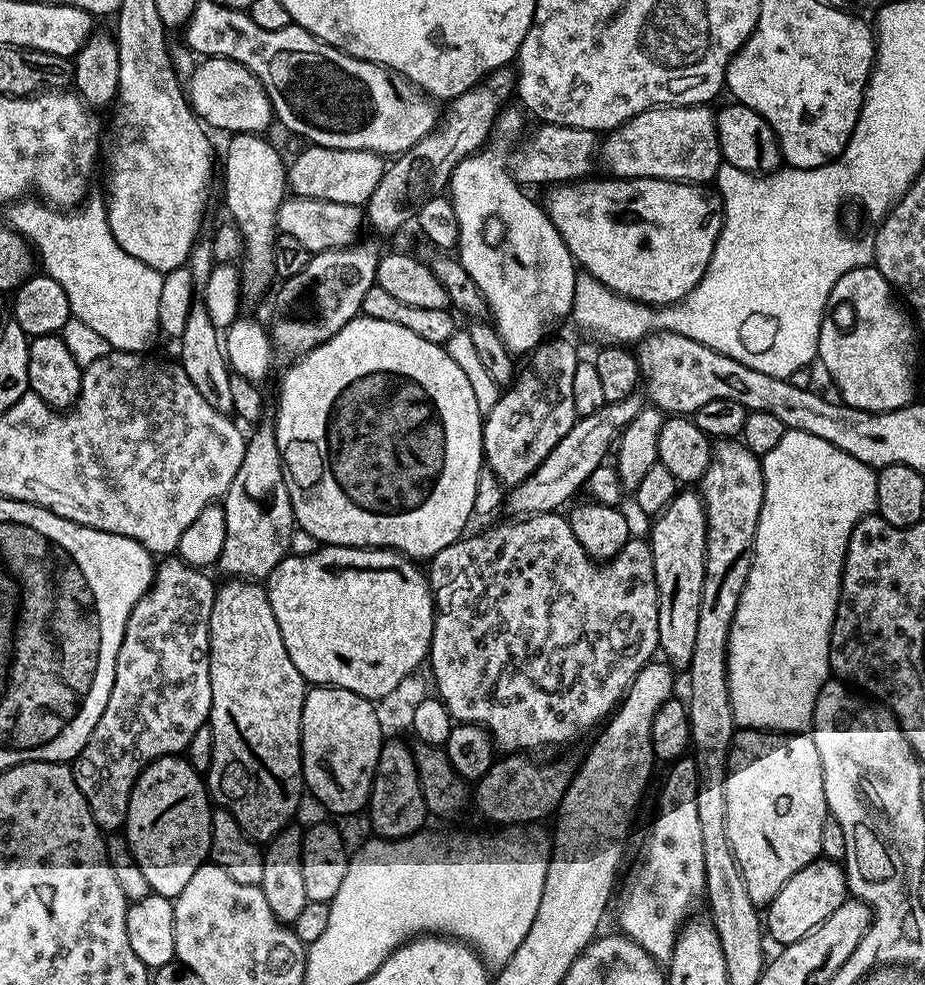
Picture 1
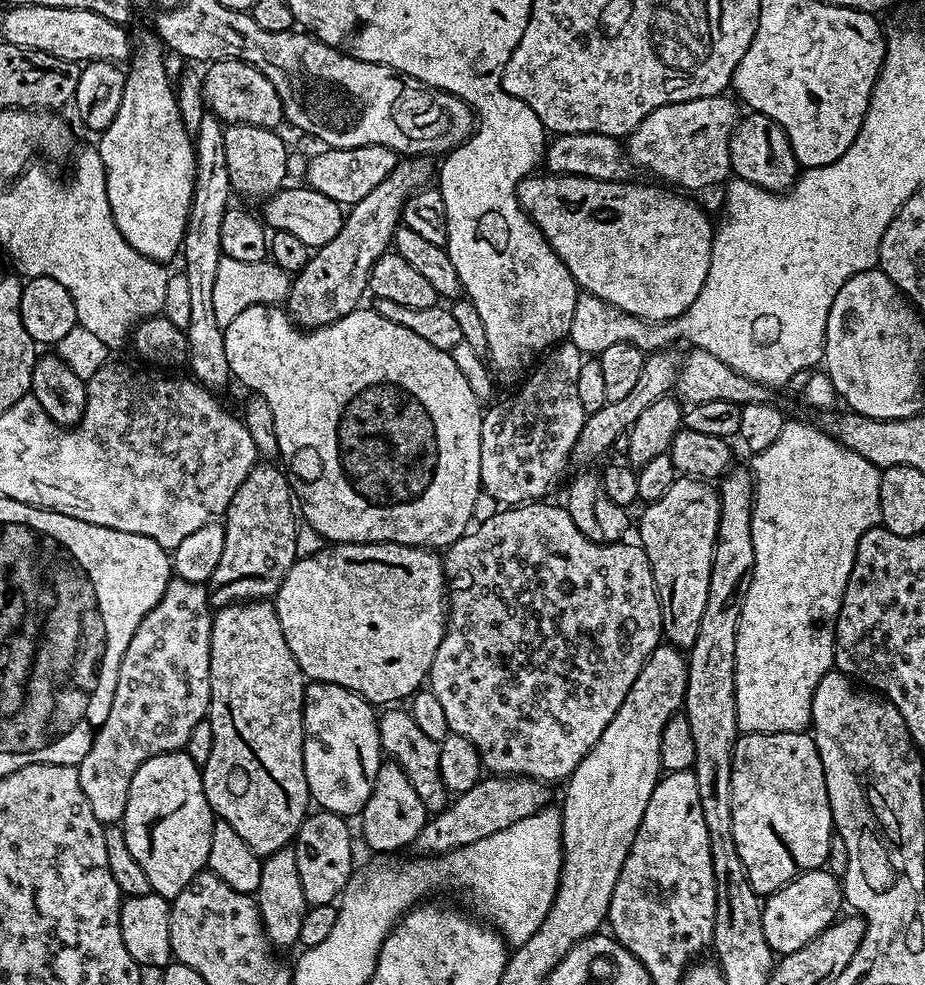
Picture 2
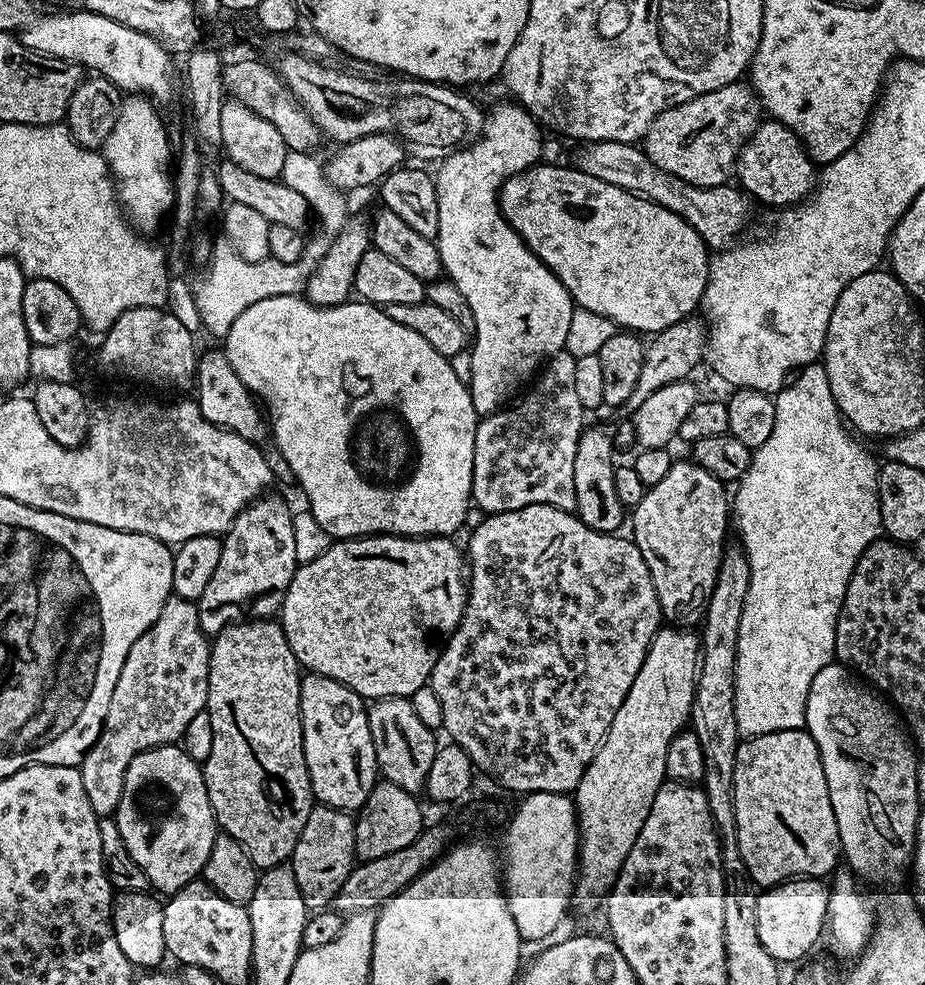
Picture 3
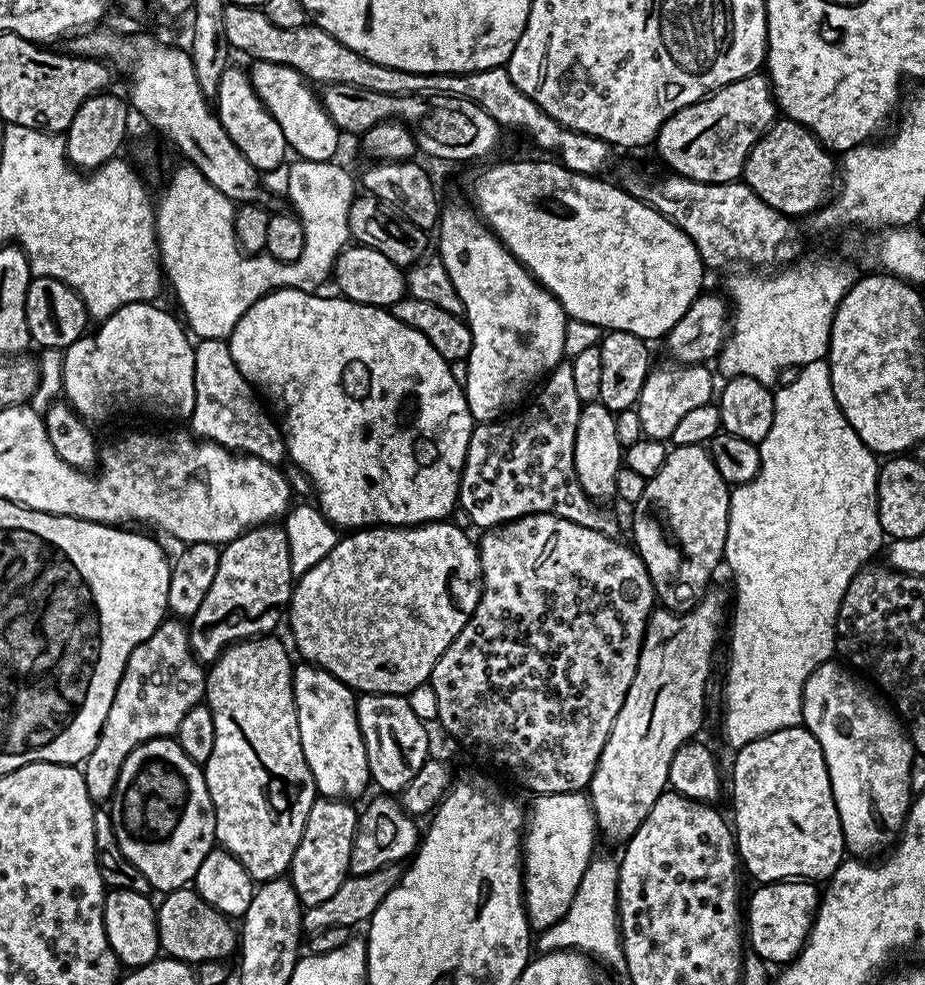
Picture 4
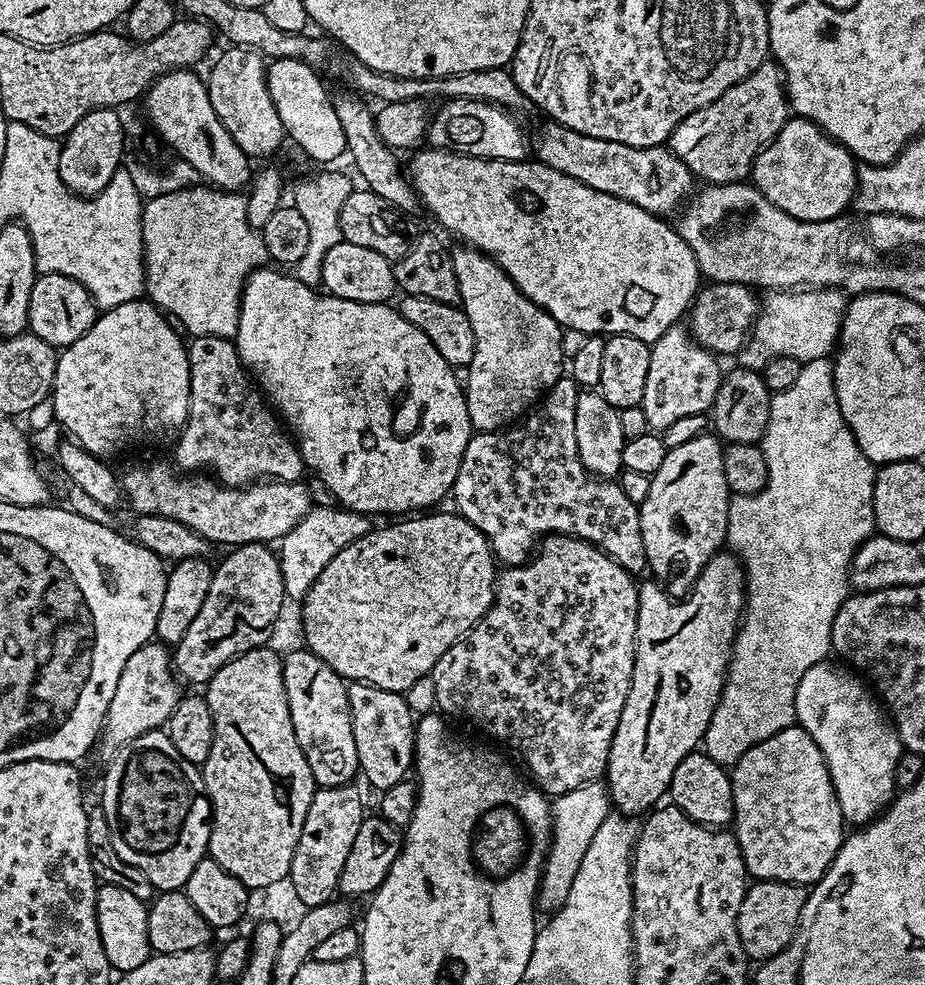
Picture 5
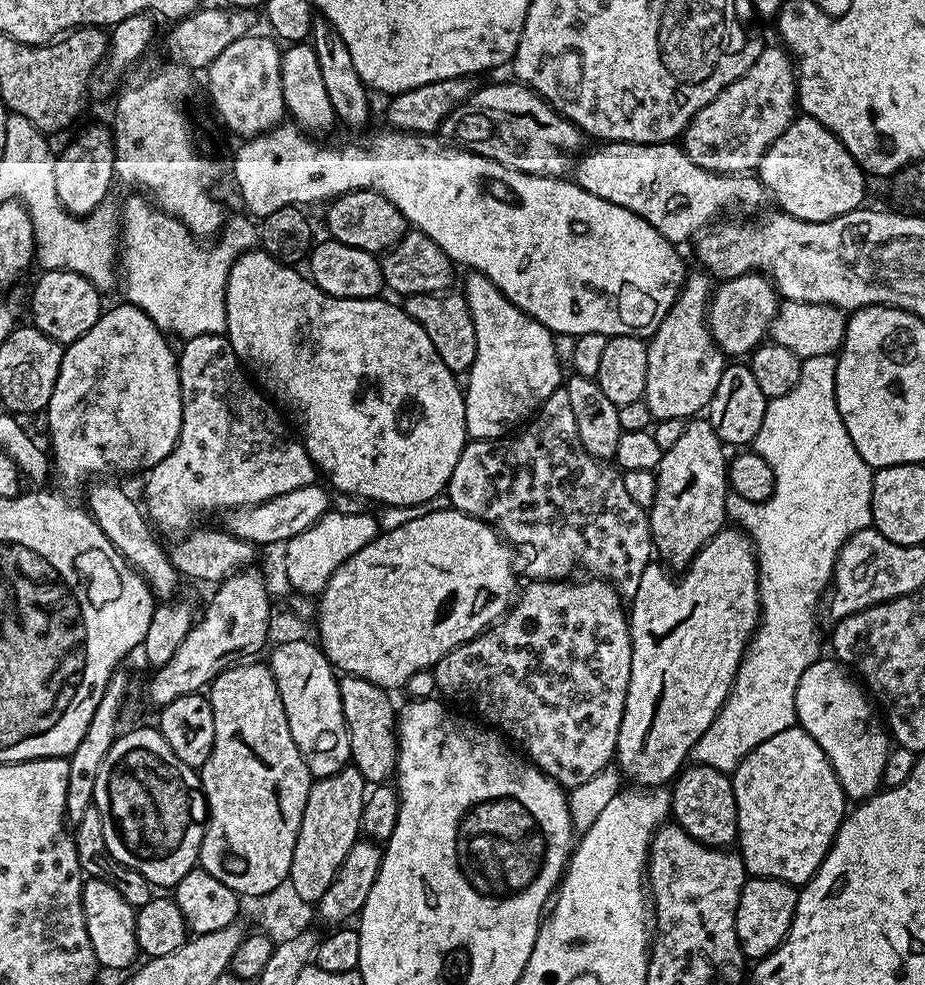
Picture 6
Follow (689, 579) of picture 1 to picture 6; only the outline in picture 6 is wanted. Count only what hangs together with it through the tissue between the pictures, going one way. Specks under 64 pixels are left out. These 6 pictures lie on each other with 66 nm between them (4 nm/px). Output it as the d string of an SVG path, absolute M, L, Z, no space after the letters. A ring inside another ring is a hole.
M692 418L685 423L682 438L678 438L674 446L667 448L664 457L660 459L660 466L656 472L656 493L648 512L648 524L652 528L652 542L655 551L669 569L687 568L697 554L720 533L720 529L725 527L730 503L730 489L728 460L724 452L726 452L725 445L720 443L718 434L712 428L712 423L707 418Z

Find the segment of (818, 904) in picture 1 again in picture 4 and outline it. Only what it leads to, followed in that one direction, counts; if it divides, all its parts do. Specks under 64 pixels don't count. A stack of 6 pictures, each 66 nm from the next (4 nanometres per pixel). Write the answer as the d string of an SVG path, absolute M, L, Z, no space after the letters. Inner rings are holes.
M781 880L774 884L760 884L757 892L746 900L746 944L753 953L769 965L787 966L804 948L808 931L816 918L818 888L806 880Z

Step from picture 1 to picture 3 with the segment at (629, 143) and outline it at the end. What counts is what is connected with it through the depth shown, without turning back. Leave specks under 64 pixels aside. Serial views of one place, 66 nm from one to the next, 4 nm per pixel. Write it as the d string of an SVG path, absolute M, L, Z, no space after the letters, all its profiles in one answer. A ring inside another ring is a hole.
M744 82L727 84L713 92L695 96L690 102L682 102L670 110L662 110L662 114L658 114L649 126L642 147L654 166L662 166L662 170L682 178L682 182L690 182L699 188L717 188L733 179L740 151L760 123L762 105L755 90Z

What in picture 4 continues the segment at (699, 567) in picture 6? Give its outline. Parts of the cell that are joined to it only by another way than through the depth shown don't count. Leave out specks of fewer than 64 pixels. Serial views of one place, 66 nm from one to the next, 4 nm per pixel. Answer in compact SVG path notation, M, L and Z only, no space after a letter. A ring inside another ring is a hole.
M715 590L705 592L689 612L656 610L648 619L634 682L630 682L630 690L626 690L626 702L622 702L622 710L618 710L618 718L614 718L610 738L606 738L606 746L602 746L594 778L586 789L596 815L596 827L603 839L605 836L608 840L627 842L634 830L642 826L654 802L658 802L668 788L674 750L699 733L696 731L704 720L704 699L708 696L708 679L712 676L712 655L716 652L716 639L720 636L720 623L723 620L725 623L724 596Z

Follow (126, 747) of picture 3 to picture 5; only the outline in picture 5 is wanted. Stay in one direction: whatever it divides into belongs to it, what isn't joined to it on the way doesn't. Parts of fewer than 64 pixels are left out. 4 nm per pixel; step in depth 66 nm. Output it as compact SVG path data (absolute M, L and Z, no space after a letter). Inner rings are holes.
M149 642L134 650L122 670L122 678L118 678L118 690L114 690L114 698L104 716L102 744L104 740L105 753L115 752L142 734L163 729L181 695L182 684L174 671L173 657L165 645Z

